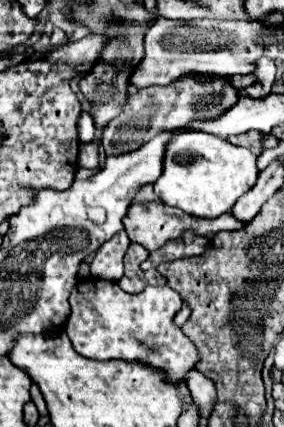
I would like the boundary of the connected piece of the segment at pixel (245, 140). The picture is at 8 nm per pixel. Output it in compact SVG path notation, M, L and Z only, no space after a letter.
M246 131L242 135L236 135L230 139L234 145L240 145L240 147L246 147L250 149L254 155L260 155L262 153L262 145L260 145L260 131Z

